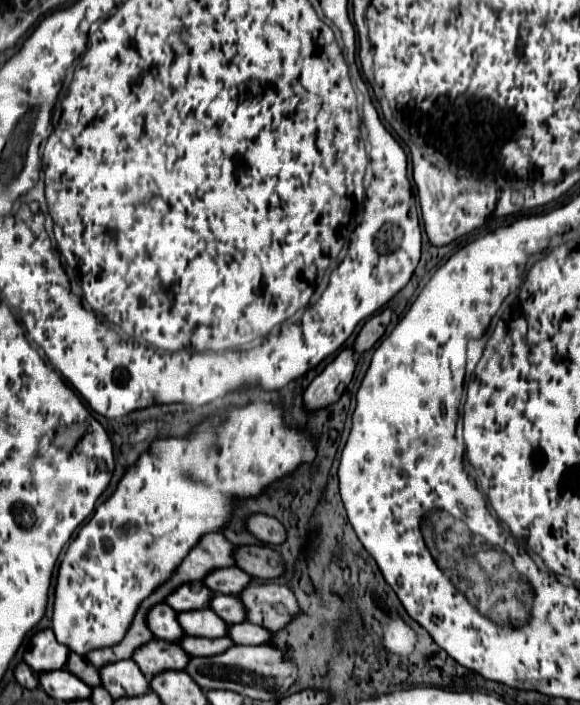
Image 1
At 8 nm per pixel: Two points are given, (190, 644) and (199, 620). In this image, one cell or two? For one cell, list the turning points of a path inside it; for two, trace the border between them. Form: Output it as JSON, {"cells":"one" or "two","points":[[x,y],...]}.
{"cells":"two","points":[[185,635],[191,635],[194,637],[207,637],[208,639],[217,639],[229,636]]}

